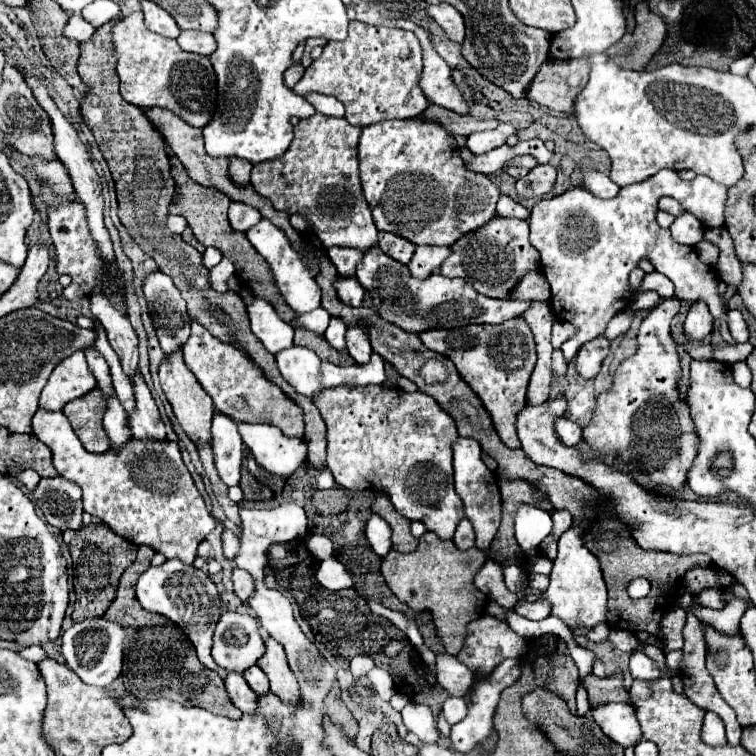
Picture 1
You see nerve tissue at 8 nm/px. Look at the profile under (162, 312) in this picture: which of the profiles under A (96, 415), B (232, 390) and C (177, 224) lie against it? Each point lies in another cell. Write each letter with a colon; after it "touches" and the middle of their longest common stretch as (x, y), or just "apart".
A: apart
B: touches (189, 334)
C: apart

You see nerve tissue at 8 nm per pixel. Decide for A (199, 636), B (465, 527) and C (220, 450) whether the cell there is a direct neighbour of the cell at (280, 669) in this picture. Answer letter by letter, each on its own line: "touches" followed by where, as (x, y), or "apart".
A: apart
B: apart
C: apart

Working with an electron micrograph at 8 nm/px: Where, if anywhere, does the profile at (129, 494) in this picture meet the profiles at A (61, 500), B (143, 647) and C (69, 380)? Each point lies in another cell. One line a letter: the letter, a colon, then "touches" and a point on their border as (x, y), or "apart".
A: touches (78, 486)
B: touches (147, 545)
C: touches (49, 409)

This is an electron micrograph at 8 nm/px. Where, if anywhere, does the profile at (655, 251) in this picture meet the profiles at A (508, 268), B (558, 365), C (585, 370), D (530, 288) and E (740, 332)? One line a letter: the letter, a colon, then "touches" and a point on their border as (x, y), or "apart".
A: touches (532, 245)
B: touches (563, 355)
C: touches (588, 341)
D: touches (547, 281)
E: touches (729, 328)

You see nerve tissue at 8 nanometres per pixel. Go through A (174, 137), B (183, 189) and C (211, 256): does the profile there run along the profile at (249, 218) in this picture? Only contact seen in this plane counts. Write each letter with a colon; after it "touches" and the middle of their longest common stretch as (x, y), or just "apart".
A: touches (249, 205)
B: touches (229, 220)
C: apart

